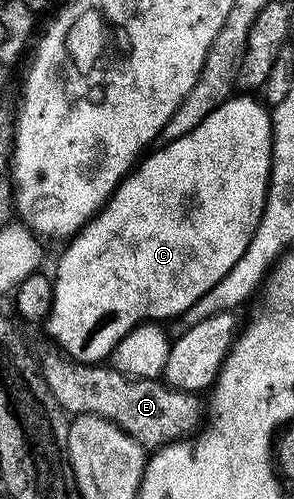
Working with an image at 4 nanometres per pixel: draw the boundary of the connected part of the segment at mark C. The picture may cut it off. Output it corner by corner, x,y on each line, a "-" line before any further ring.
248,93
233,94
232,98
218,105
218,109
214,109
214,113
210,113
210,117
203,119
190,133
177,139
169,139
163,144
165,147
157,146
151,153
145,154
131,172
120,180
107,204
71,236
67,244
69,247
61,253
60,260
56,263
52,284
52,308
46,320
48,335
57,343
53,344
68,358
89,365
103,364
118,343
130,334
137,324
151,319
156,321
172,319
175,315
190,310
195,303
197,306
203,300
204,294
214,285
218,285
218,281
222,281
222,277
226,277
230,269
234,269
238,257
246,253
258,229
258,221
262,221
268,196
268,178
272,176
272,117
269,108
259,98
257,99

